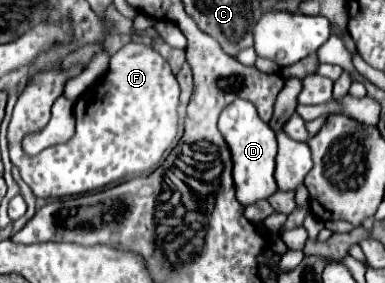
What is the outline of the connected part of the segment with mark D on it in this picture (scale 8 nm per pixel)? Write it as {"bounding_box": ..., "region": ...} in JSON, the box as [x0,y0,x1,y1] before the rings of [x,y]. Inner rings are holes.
{"bounding_box":[218,100,278,206],"region":[[[234,100],[226,106],[218,120],[218,130],[224,136],[232,154],[232,178],[236,186],[236,198],[240,204],[248,206],[262,198],[270,198],[278,190],[274,182],[274,158],[276,158],[276,136],[266,122],[256,114],[256,108],[248,100]]]}

